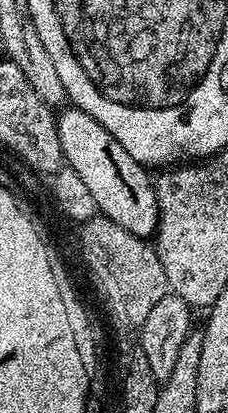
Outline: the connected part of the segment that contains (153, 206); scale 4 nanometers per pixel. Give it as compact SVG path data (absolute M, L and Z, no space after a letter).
M69 106L66 112L56 117L57 133L61 143L61 154L64 163L79 174L97 203L97 211L102 216L111 218L123 230L131 230L131 234L149 238L156 233L159 206L157 205L157 189L154 177L148 176L146 165L140 164L91 114Z

